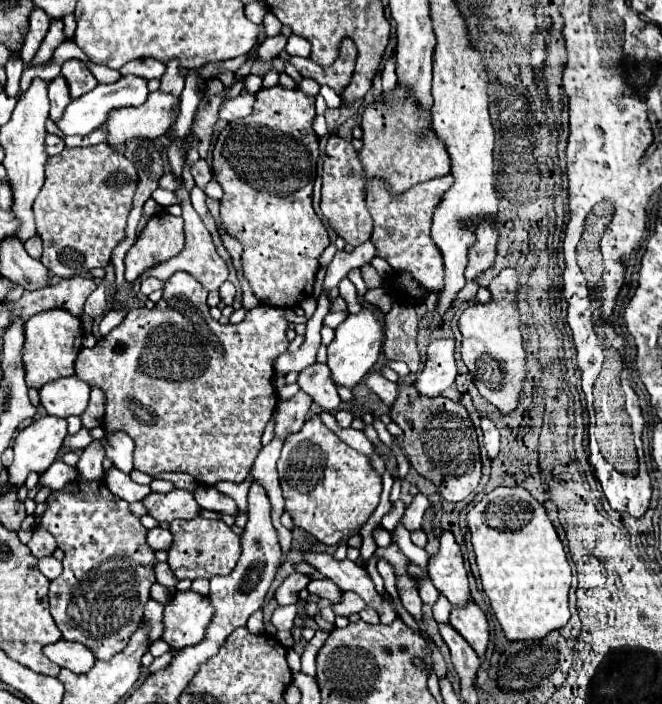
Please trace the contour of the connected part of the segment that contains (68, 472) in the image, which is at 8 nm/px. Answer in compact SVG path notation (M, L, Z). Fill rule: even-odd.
M55 461L55 463L51 463L51 469L47 469L45 475L39 479L39 483L43 487L51 487L53 491L59 491L69 481L75 481L77 475L79 475L77 467L71 467L67 463L63 463L63 461Z

